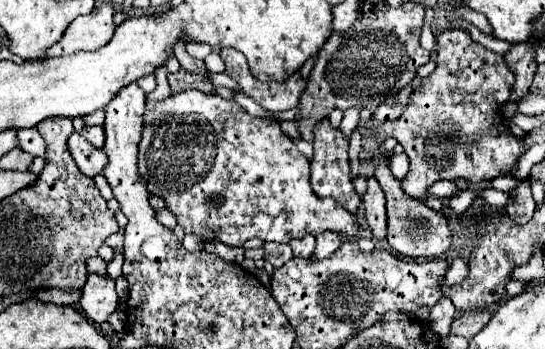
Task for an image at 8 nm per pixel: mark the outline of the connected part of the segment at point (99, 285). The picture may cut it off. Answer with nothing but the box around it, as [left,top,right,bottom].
[80,274,118,324]

